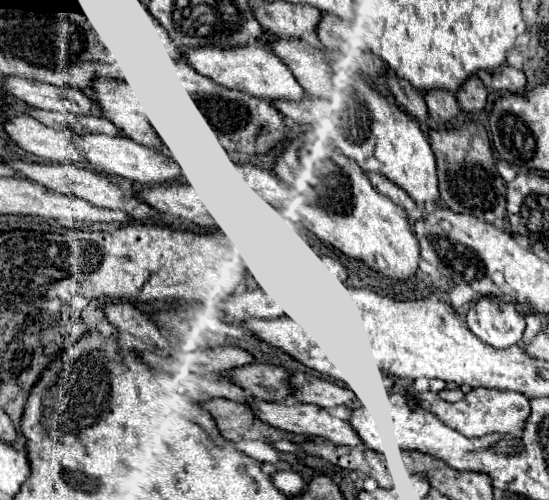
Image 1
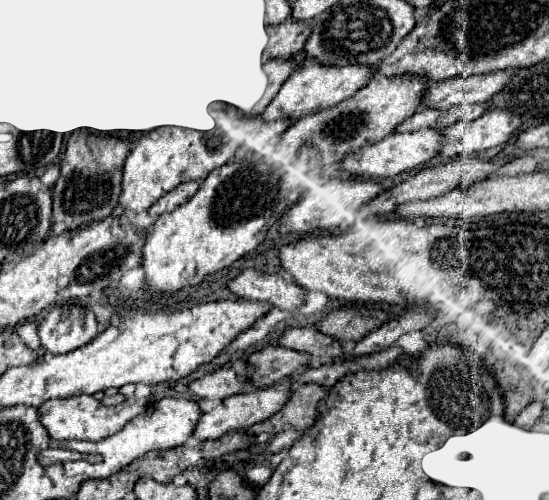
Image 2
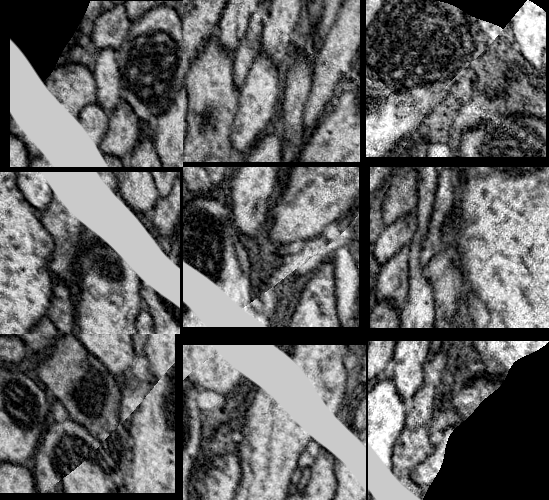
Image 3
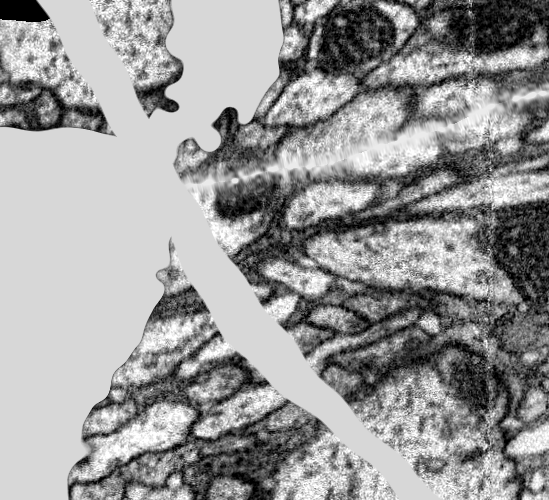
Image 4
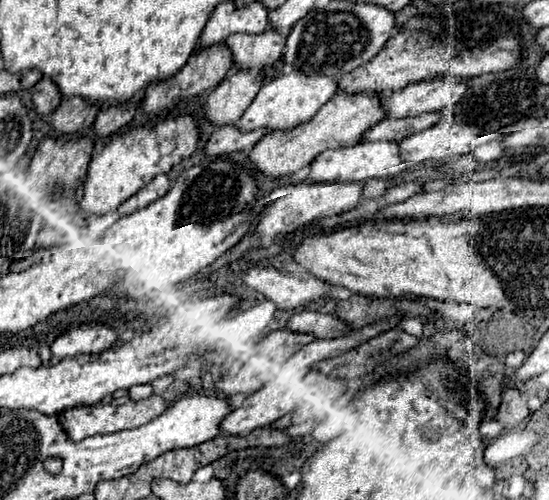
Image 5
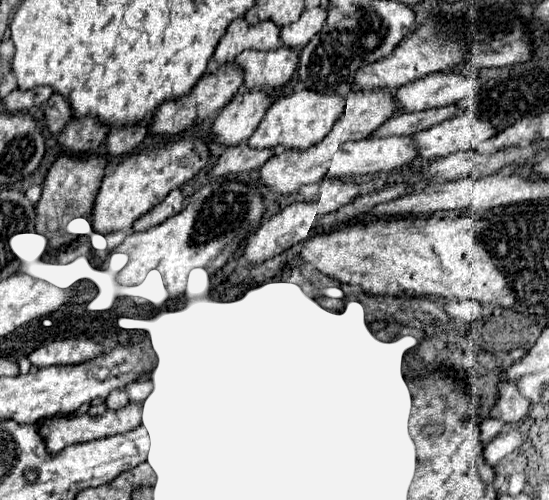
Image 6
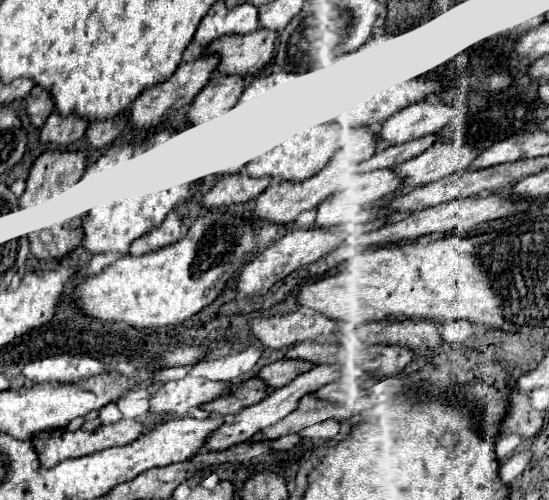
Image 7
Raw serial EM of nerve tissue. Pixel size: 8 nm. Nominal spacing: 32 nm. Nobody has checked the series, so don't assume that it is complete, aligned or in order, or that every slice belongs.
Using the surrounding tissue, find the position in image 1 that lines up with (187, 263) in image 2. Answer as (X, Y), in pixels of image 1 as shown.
(382, 254)

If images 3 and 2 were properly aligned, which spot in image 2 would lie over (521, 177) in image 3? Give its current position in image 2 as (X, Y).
(439, 415)

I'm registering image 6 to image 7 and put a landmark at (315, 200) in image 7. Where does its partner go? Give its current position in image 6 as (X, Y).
(314, 175)

